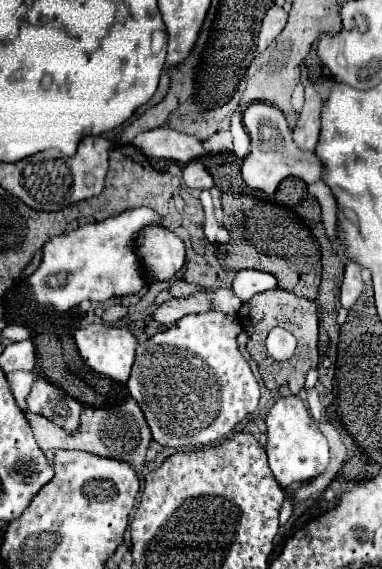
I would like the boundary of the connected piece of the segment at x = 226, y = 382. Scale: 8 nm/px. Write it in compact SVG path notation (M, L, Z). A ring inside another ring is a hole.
M219 311L189 313L169 329L155 333L153 337L137 345L137 357L127 381L127 389L143 409L157 443L161 443L163 447L173 447L177 451L201 447L205 443L227 437L241 419L255 411L259 403L259 383L239 351L237 335L241 331L243 325L237 315Z

